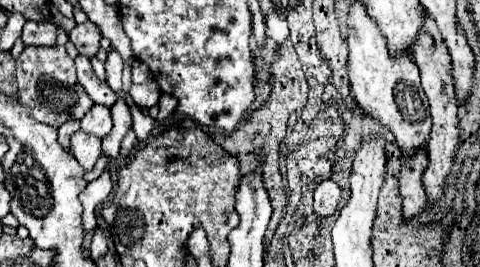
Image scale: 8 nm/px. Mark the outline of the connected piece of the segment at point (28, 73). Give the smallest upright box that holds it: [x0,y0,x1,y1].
[16,47,94,127]

